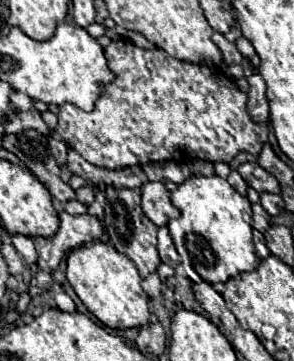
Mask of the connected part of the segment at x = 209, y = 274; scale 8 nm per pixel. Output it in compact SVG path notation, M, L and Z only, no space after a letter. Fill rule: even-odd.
M189 176L175 192L173 204L181 210L181 218L169 220L167 228L175 248L185 262L207 282L227 282L241 272L253 272L259 266L253 248L251 202L241 196L227 180L219 176Z

